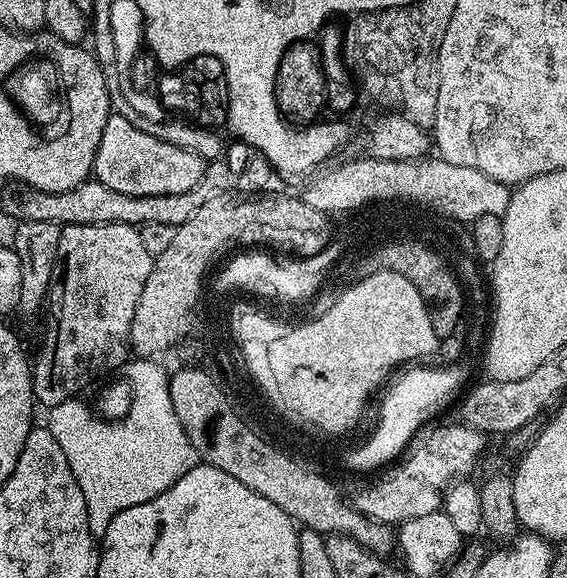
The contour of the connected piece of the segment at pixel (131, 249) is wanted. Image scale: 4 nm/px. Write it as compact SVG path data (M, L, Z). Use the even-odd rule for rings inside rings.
M99 222L97 225L67 225L61 230L61 238L59 239L59 251L57 252L57 260L53 263L53 278L49 281L49 296L47 298L47 313L49 309L49 318L45 321L45 342L41 345L41 350L34 356L31 361L33 370L33 396L38 406L52 407L63 403L64 401L76 398L77 393L84 387L88 381L96 379L100 373L109 373L112 369L117 369L121 364L126 364L125 356L130 356L129 348L129 332L131 331L131 323L135 315L135 307L139 303L139 295L143 295L143 287L147 283L147 279L153 270L153 262L155 258L147 251L147 247L143 247L143 239L140 232L134 226L121 225L117 222Z

